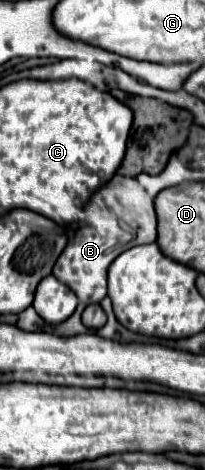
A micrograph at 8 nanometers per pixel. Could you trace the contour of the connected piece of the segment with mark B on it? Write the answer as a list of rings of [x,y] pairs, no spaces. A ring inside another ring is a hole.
[[[115,175],[111,177],[111,183],[99,187],[99,191],[91,195],[89,203],[85,205],[85,221],[86,224],[78,225],[81,227],[63,249],[63,255],[59,255],[53,275],[65,283],[81,303],[91,305],[99,303],[107,295],[107,267],[111,261],[135,245],[153,243],[157,239],[157,219],[153,199],[145,193],[137,179]],[[121,221],[129,229],[123,229]],[[82,226],[87,231],[81,231]]]

